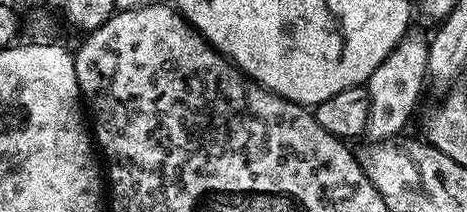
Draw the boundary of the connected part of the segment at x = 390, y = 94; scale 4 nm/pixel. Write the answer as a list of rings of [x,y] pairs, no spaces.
[[[414,35],[402,37],[397,43],[397,47],[393,47],[390,57],[385,59],[385,63],[381,63],[381,67],[377,67],[377,71],[373,71],[373,75],[367,81],[365,86],[368,97],[368,123],[366,128],[366,136],[371,141],[389,141],[398,138],[399,132],[407,125],[407,120],[415,113],[415,108],[419,105],[419,96],[423,93],[422,81],[428,80],[427,75],[427,47],[428,42],[423,41]]]

